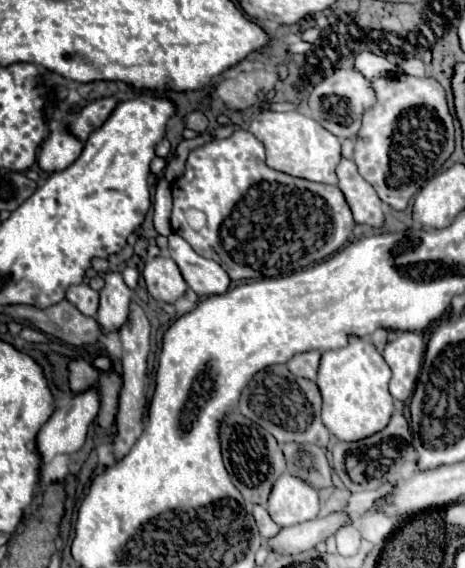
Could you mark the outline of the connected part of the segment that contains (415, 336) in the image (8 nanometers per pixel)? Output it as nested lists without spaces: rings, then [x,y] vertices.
[[[401,331],[383,349],[383,357],[391,369],[389,393],[397,401],[407,401],[415,389],[415,381],[425,355],[425,341],[419,333]]]

